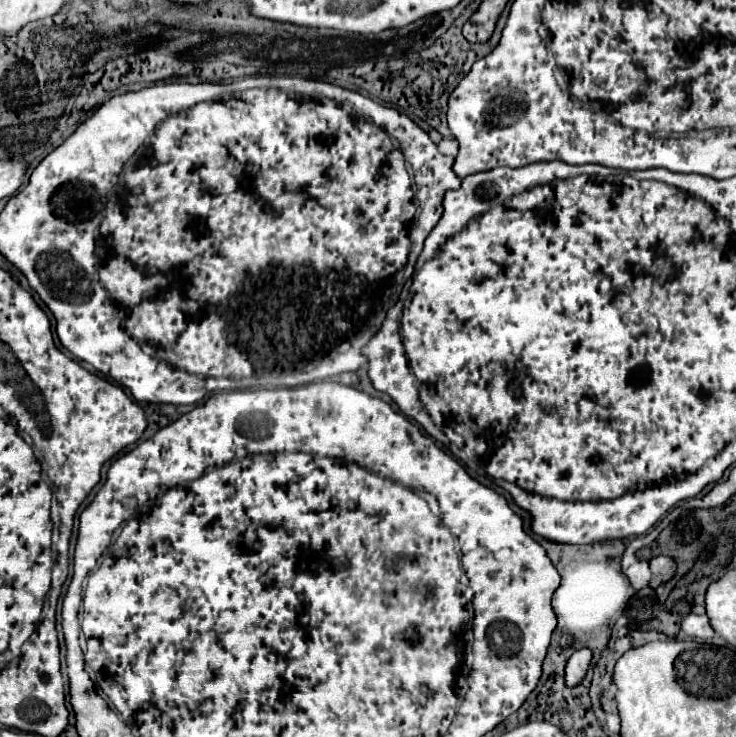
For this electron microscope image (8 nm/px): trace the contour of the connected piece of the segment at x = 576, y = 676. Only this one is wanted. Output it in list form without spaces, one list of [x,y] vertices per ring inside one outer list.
[[[582,647],[578,649],[566,663],[566,685],[568,687],[574,687],[582,681],[582,677],[586,675],[588,671],[588,665],[590,665],[590,659],[592,659],[592,651],[588,647]]]

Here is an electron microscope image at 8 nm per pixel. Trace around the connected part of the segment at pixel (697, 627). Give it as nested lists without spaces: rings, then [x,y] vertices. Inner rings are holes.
[[[688,613],[682,621],[682,631],[694,639],[710,639],[716,635],[716,631],[710,625],[710,619],[706,615]]]

